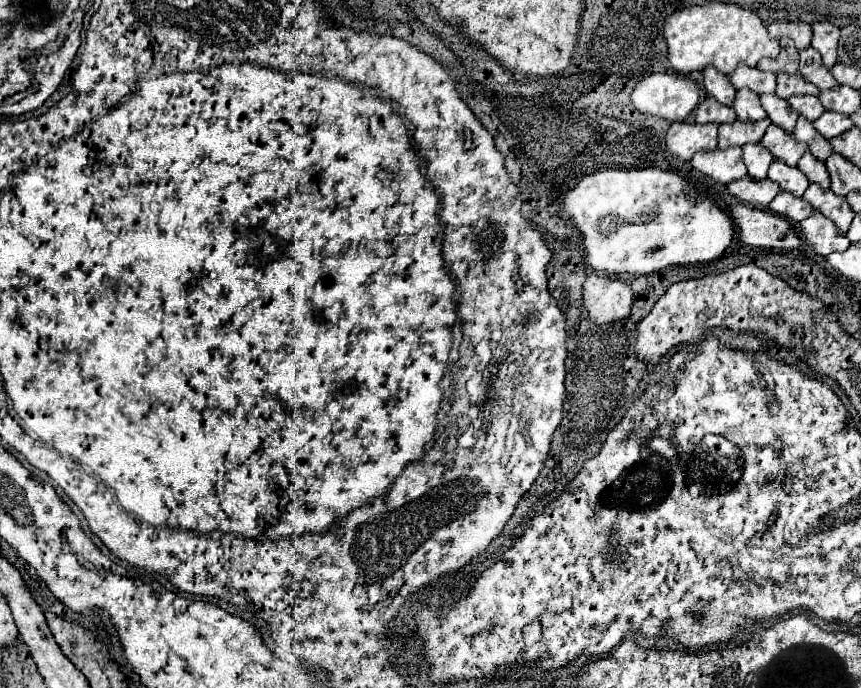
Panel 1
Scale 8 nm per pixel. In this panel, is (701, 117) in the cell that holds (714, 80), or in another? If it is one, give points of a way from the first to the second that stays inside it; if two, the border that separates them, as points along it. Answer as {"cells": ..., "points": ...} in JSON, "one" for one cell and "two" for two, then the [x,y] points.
{"cells":"two","points":[[707,95],[712,96],[713,98],[715,98],[715,100],[717,100],[717,102],[720,102],[725,106],[732,106]]}

